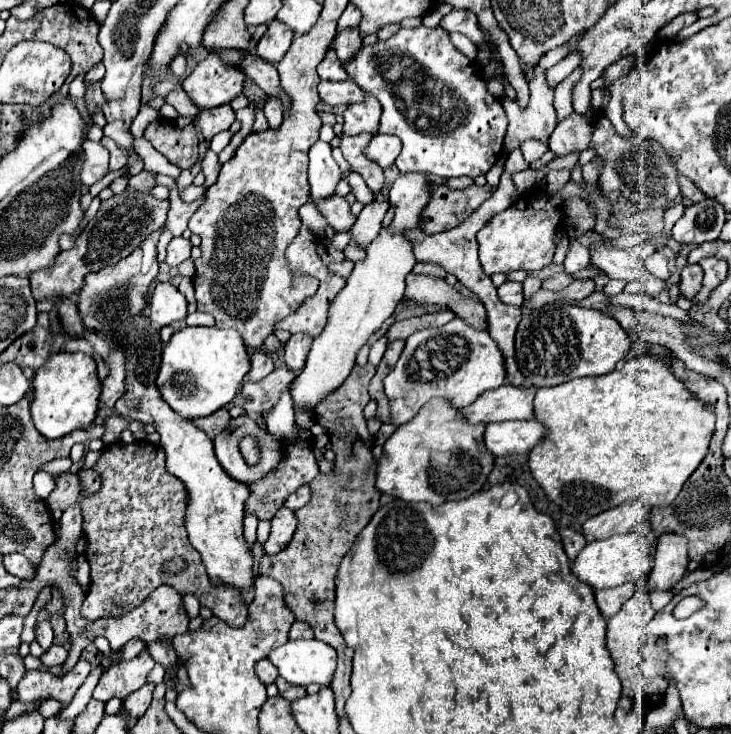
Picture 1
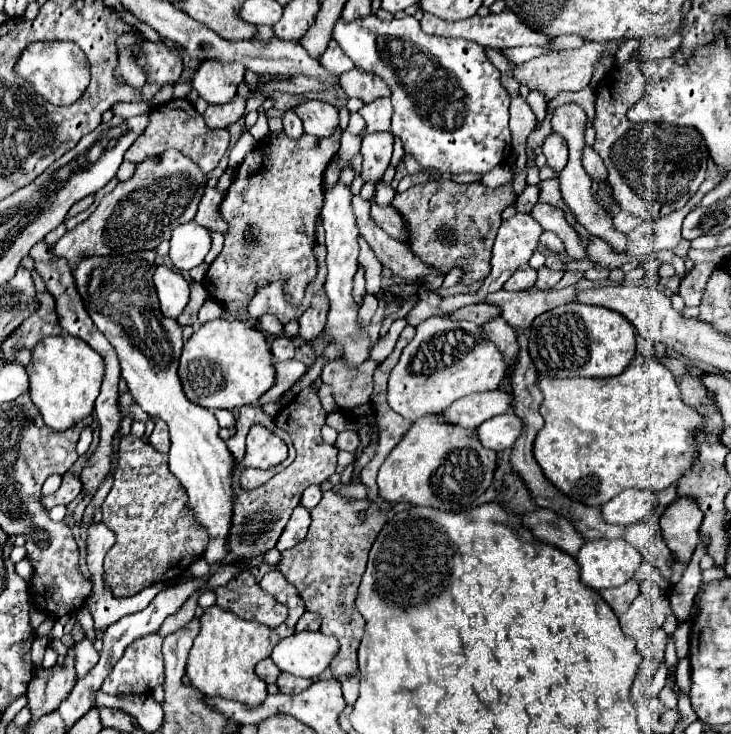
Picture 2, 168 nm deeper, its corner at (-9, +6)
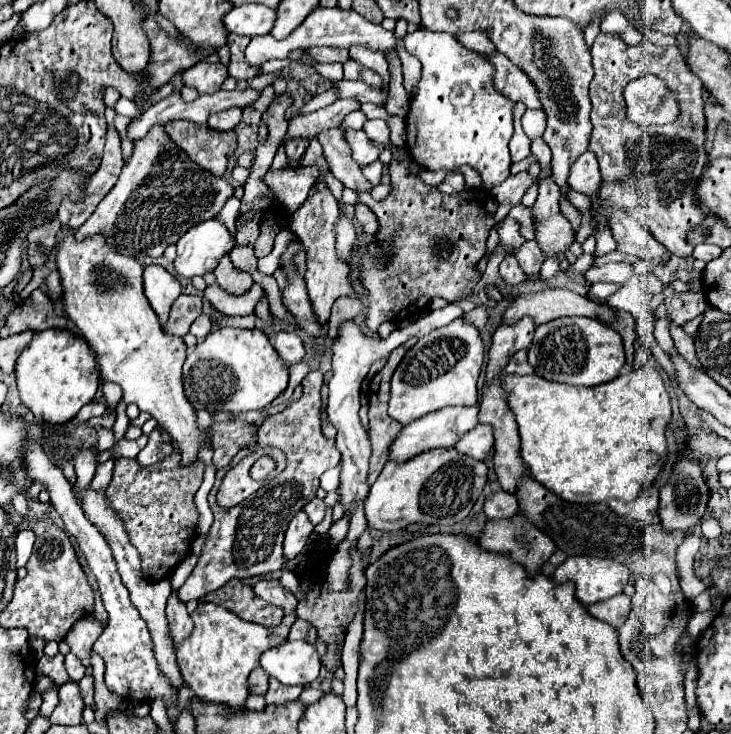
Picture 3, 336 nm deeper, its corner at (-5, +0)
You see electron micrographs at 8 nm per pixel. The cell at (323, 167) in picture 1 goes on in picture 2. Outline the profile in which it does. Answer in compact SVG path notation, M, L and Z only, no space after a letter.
M337 182L335 188L331 188L327 194L325 194L325 204L323 204L323 210L321 210L321 216L323 216L323 226L325 226L325 232L327 232L327 280L325 280L325 292L331 300L331 310L327 314L327 326L325 326L325 332L329 334L329 338L333 340L333 344L337 344L339 352L341 352L341 360L347 362L349 368L353 366L359 366L363 364L373 346L381 340L381 336L377 340L371 340L367 334L365 334L365 328L359 324L359 304L355 302L353 298L353 276L359 268L357 264L357 256L359 256L359 228L357 228L357 220L355 220L355 214L353 214L353 208L351 208L351 190Z

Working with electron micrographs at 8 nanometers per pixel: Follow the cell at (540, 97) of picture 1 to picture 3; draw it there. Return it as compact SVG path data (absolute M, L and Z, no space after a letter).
M547 176L539 182L539 196L533 204L533 218L539 220L539 228L535 228L535 240L547 258L557 252L565 252L573 242L571 224L559 212L559 196L561 192L553 176Z

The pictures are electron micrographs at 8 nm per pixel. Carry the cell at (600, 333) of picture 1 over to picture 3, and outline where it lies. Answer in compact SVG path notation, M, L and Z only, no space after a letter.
M583 316L557 318L549 324L539 324L535 328L535 338L531 348L527 350L527 356L537 376L571 386L597 386L611 382L619 376L625 364L621 334L607 324L601 324L599 320Z

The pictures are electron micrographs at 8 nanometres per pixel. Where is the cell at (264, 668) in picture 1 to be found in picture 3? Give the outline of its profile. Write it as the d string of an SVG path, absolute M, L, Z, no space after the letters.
M255 668L249 674L249 692L251 694L265 694L267 692L267 680L269 680L269 674L263 668Z

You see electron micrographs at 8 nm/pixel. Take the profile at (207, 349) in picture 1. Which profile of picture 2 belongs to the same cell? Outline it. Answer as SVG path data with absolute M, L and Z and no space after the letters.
M223 318L203 324L183 346L179 378L187 398L207 410L241 408L255 404L273 384L275 370L271 346L261 330L247 322L225 322Z

